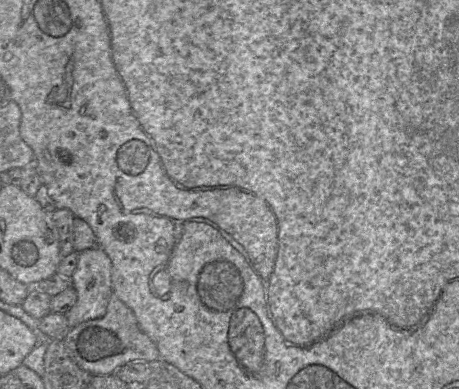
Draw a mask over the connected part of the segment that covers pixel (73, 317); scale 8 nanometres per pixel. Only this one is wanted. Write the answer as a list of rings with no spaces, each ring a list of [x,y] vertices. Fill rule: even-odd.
[[[96,246],[79,252],[71,277],[77,301],[64,314],[70,328],[105,315],[113,294],[111,272],[111,260],[102,248]]]

